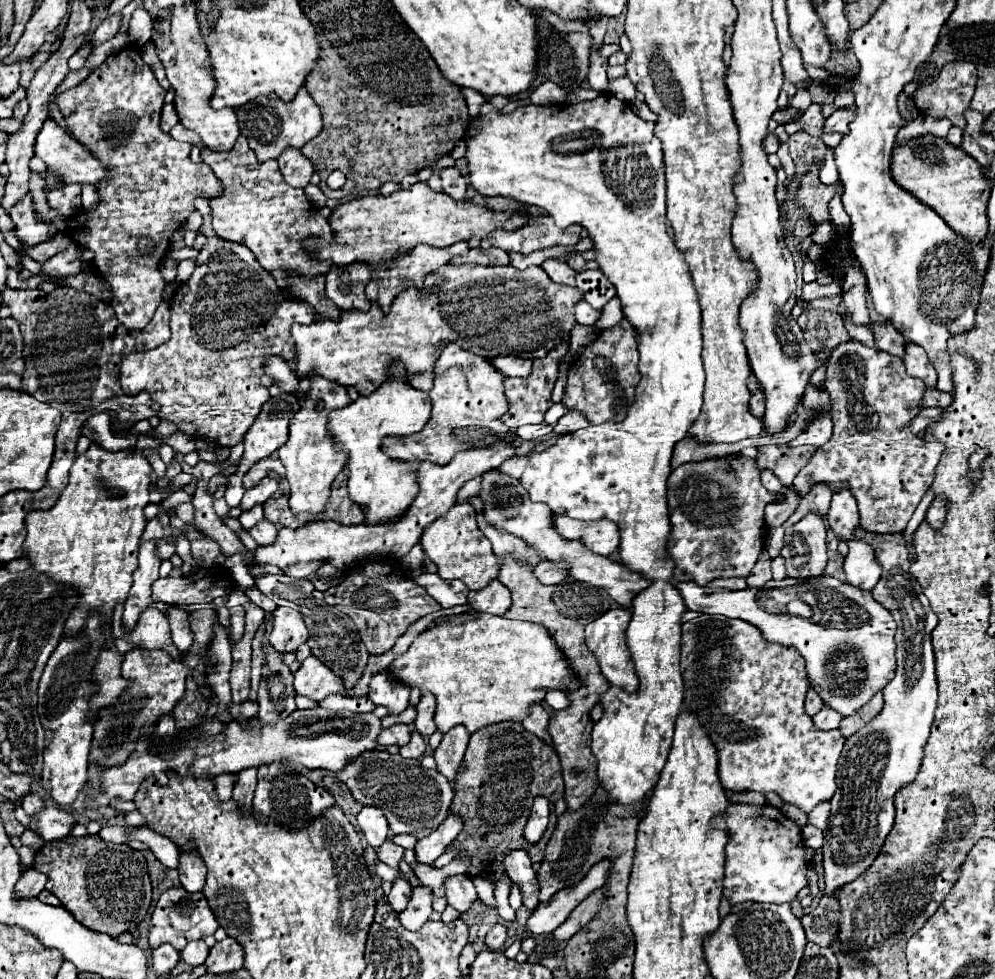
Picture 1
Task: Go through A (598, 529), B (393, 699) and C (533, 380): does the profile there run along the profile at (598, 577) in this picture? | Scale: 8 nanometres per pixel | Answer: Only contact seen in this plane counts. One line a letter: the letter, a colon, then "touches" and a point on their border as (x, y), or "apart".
A: touches (576, 540)
B: apart
C: apart

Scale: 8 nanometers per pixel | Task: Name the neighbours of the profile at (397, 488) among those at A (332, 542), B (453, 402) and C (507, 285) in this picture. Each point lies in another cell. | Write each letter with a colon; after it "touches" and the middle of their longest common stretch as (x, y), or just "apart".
A: touches (406, 509)
B: touches (406, 435)
C: touches (386, 377)

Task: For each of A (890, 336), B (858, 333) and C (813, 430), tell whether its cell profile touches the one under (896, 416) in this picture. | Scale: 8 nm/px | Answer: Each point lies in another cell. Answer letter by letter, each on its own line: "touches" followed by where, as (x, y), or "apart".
A: touches (889, 353)
B: touches (863, 343)
C: touches (829, 438)

